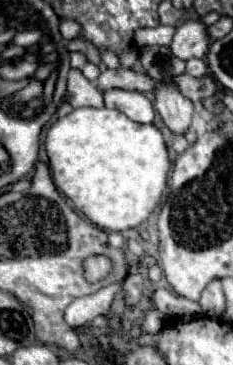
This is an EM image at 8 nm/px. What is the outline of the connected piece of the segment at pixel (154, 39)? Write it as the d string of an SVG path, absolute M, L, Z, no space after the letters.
M157 25L157 27L143 27L135 31L135 45L169 45L173 39L175 27Z

